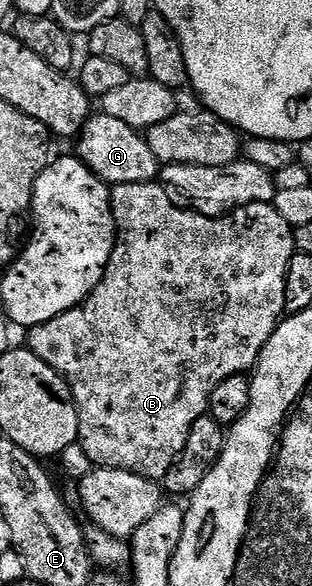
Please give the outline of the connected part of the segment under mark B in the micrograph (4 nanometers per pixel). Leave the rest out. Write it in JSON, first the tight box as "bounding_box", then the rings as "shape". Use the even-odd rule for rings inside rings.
{"bounding_box":[27,180,296,482],"shape":[[[155,180],[148,182],[122,183],[121,185],[111,186],[112,190],[112,214],[114,215],[114,223],[116,224],[116,246],[110,255],[110,263],[106,267],[106,271],[102,275],[102,279],[92,291],[90,295],[80,305],[74,306],[70,311],[66,311],[62,315],[58,315],[54,319],[50,319],[41,325],[31,326],[27,330],[28,341],[27,348],[34,351],[34,355],[38,355],[38,359],[42,359],[46,363],[50,363],[50,367],[54,367],[54,371],[58,371],[68,380],[70,391],[76,400],[76,410],[80,412],[80,440],[78,442],[84,449],[85,455],[90,458],[93,466],[103,467],[105,469],[130,469],[132,472],[149,477],[150,480],[159,482],[166,475],[166,471],[170,471],[170,467],[174,463],[174,459],[182,451],[182,447],[186,447],[186,435],[190,435],[190,427],[194,427],[194,419],[205,416],[208,413],[208,400],[214,391],[214,387],[218,387],[218,383],[222,383],[222,379],[232,377],[236,373],[247,374],[249,370],[256,364],[256,360],[260,357],[260,352],[266,347],[266,343],[272,338],[272,333],[277,325],[280,324],[285,316],[286,310],[286,275],[288,268],[292,262],[292,257],[296,252],[296,234],[294,226],[286,223],[286,219],[282,219],[282,215],[278,215],[275,204],[272,203],[254,203],[253,205],[242,205],[231,210],[228,217],[207,217],[204,213],[195,213],[192,209],[183,209],[180,205],[175,205],[173,194],[169,192],[163,184],[157,183]]]}

